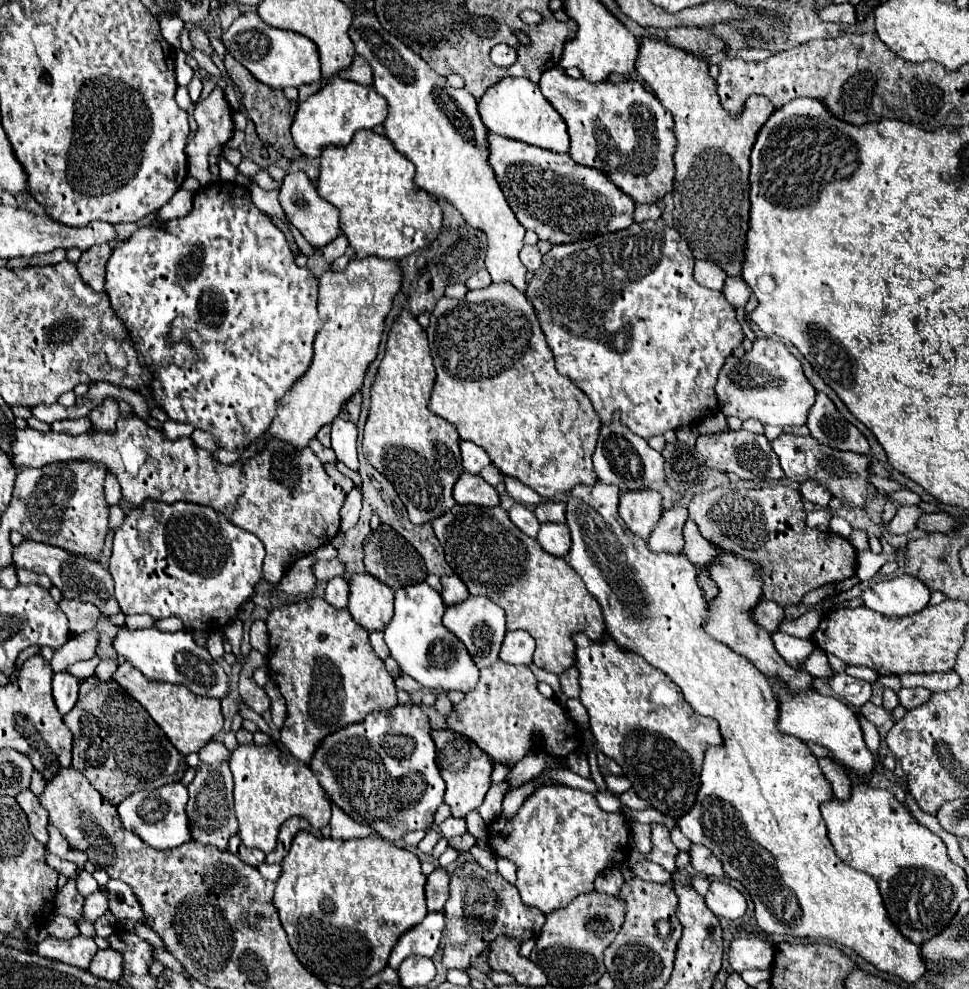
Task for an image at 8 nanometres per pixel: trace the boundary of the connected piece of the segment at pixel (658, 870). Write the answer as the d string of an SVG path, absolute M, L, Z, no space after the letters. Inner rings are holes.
M637 861L633 867L633 873L645 881L655 881L655 883L669 883L671 881L671 873L659 865L655 865L653 861Z

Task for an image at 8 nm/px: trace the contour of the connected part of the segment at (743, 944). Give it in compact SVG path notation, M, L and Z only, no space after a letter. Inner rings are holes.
M735 937L729 945L729 965L741 973L745 969L767 969L773 963L775 949L759 937Z

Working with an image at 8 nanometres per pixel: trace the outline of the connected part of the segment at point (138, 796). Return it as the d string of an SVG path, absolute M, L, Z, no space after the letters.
M171 783L155 791L137 791L119 803L119 815L123 827L137 833L145 843L155 849L173 849L191 839L189 819L185 813L187 805L187 787L181 783Z

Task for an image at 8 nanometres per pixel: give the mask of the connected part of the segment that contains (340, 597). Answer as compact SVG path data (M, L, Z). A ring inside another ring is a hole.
M335 577L327 583L325 601L335 609L345 609L349 603L349 583L343 577Z

